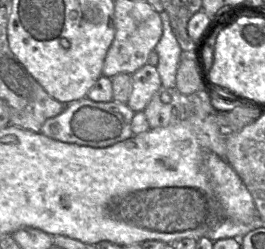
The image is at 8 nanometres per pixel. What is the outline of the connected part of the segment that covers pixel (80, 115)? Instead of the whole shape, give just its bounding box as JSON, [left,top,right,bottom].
[40,97,135,148]

